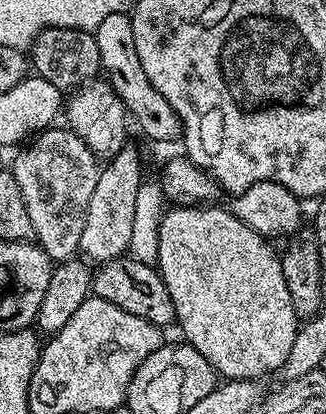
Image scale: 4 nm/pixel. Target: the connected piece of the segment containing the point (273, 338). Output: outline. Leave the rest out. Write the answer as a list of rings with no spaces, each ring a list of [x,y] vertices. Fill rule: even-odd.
[[[173,206],[161,217],[159,228],[159,254],[155,265],[161,273],[163,282],[167,286],[167,294],[171,294],[171,302],[175,306],[175,320],[181,323],[181,332],[184,343],[190,344],[211,366],[217,371],[218,377],[225,380],[256,380],[260,381],[261,376],[269,376],[272,372],[280,373],[287,362],[287,354],[291,354],[291,344],[295,342],[295,334],[299,327],[299,315],[292,306],[291,293],[287,290],[287,281],[283,276],[283,266],[278,249],[272,248],[270,241],[261,236],[249,225],[245,225],[239,217],[236,217],[228,207],[211,208],[213,206]]]

